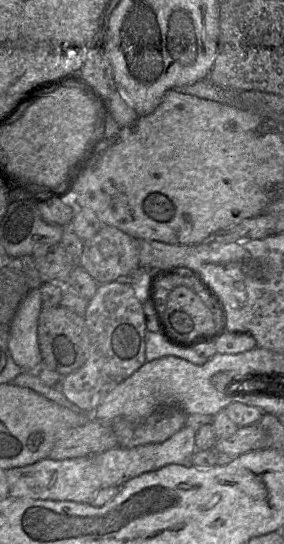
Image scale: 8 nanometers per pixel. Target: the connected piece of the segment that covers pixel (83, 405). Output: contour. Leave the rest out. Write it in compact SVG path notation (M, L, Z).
M129 280L99 284L84 315L89 356L84 365L64 377L61 392L84 413L93 414L104 397L146 363L146 316Z

